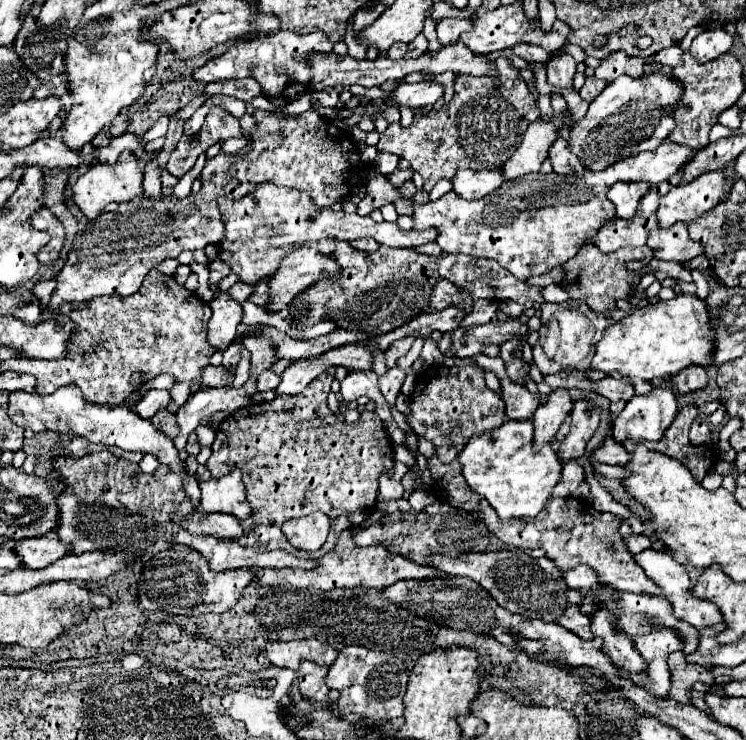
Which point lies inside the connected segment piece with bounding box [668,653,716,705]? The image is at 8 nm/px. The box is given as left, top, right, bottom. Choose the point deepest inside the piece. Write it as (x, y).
(684, 676)

